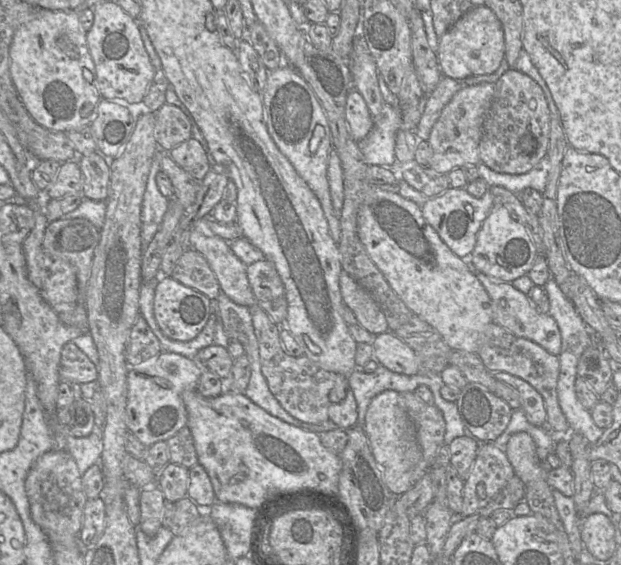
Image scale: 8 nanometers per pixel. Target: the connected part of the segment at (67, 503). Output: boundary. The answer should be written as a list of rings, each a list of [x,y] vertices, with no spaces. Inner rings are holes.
[[[64,448],[42,454],[32,466],[25,482],[33,521],[47,534],[50,544],[74,545],[83,523],[88,501],[82,486],[82,476],[71,454]]]

